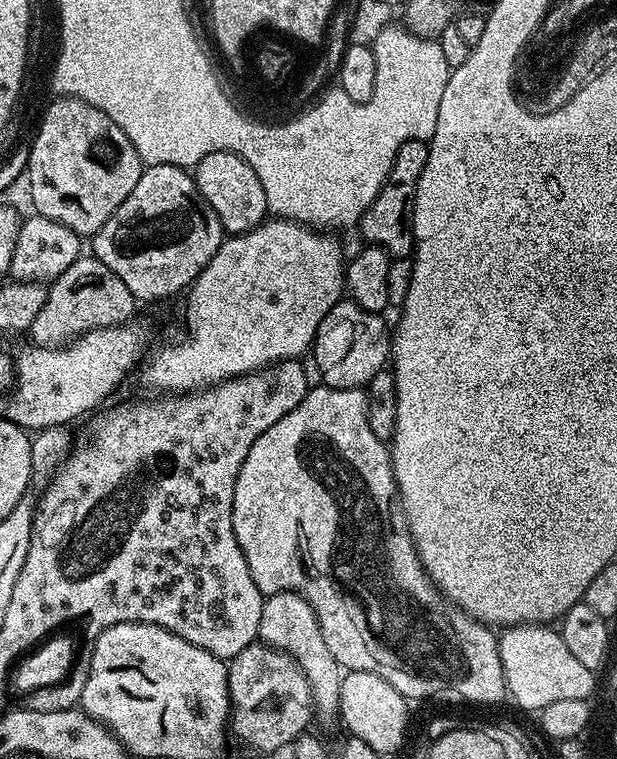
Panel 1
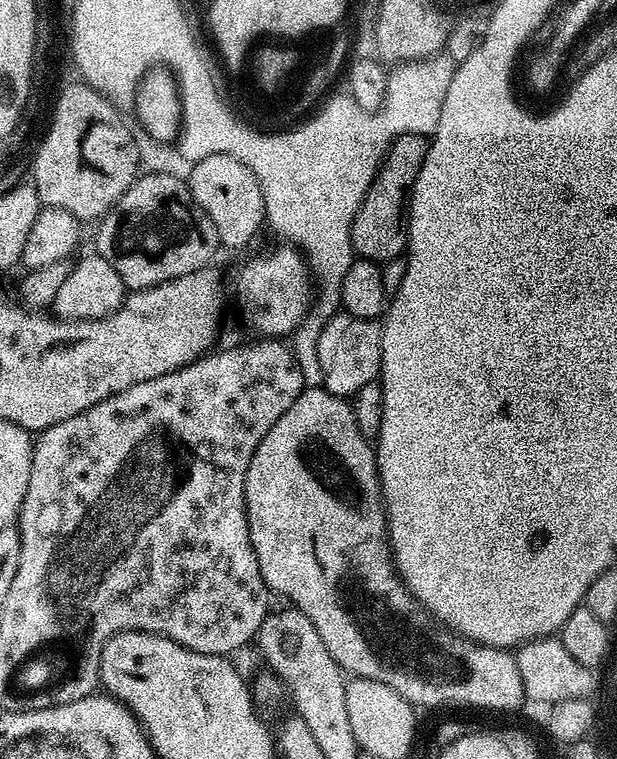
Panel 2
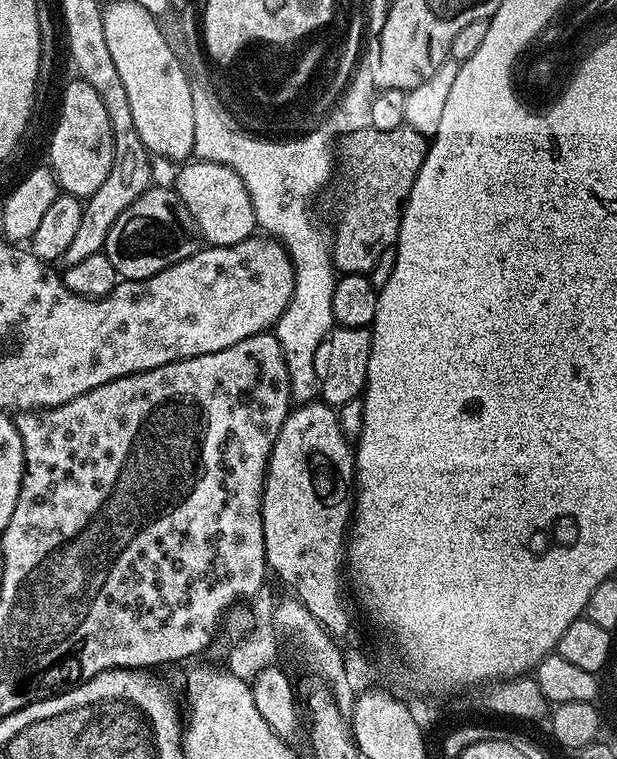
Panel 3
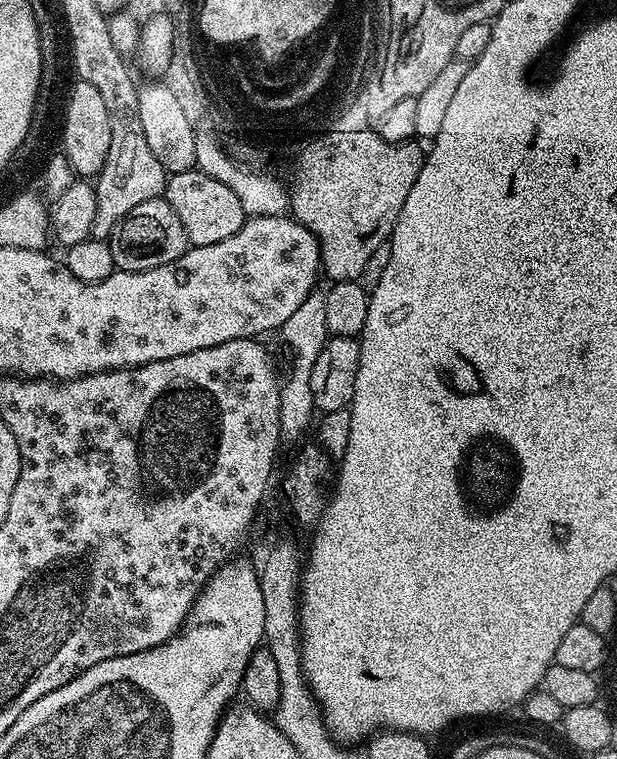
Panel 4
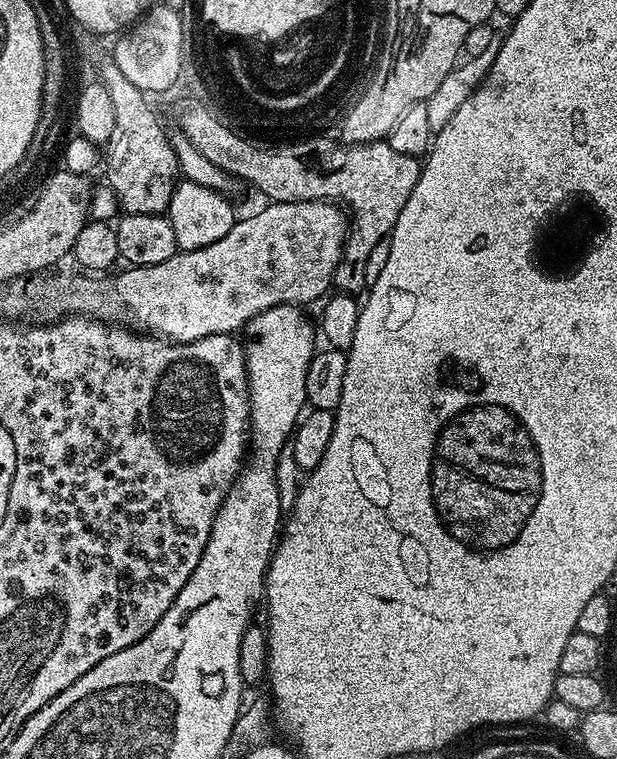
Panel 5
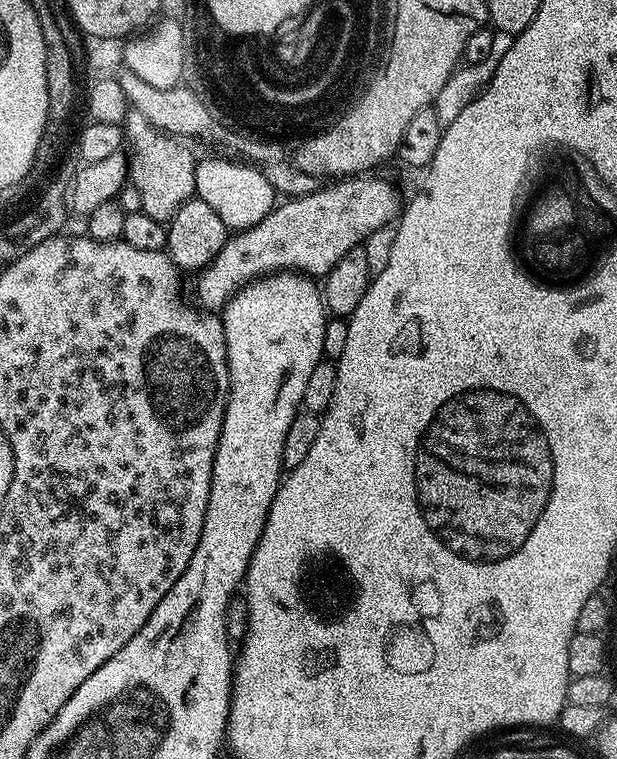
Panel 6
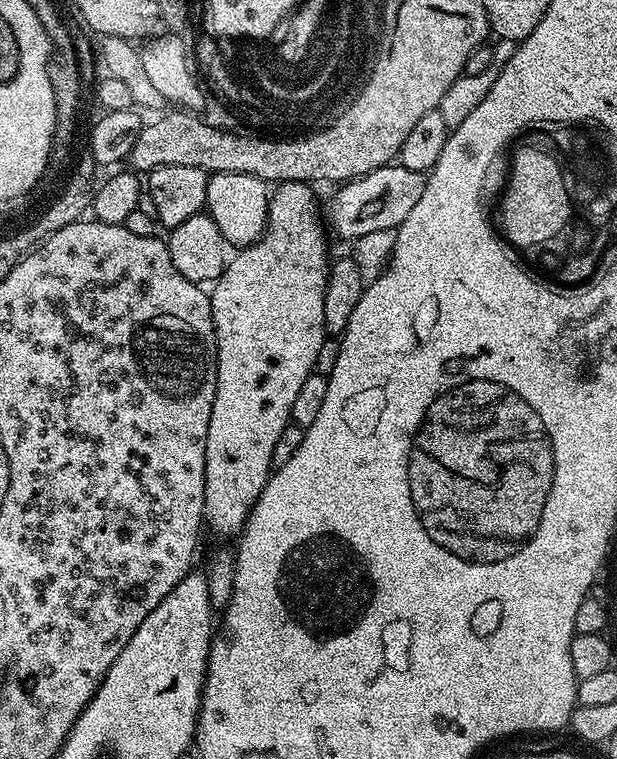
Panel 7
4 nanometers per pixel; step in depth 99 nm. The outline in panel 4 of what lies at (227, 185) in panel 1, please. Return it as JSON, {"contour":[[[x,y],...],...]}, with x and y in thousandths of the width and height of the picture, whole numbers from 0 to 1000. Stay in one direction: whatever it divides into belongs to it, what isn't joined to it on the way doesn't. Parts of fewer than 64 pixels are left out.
{"contour":[[[323,224],[274,231],[264,262],[282,271],[282,282],[288,282],[295,298],[301,298],[301,314],[313,327],[347,324],[347,319],[361,319],[365,314],[373,314],[373,308],[386,308],[399,289],[392,266],[386,266],[386,256],[379,256],[373,245],[360,245],[353,235],[340,235],[340,229]]]}

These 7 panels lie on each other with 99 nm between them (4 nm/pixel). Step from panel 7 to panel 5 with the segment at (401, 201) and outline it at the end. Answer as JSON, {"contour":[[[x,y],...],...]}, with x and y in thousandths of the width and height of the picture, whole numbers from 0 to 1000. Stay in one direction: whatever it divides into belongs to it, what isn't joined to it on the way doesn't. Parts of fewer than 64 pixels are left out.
{"contour":[[[528,264],[455,269],[434,266],[426,271],[429,274],[423,279],[415,279],[397,290],[395,286],[384,289],[373,308],[353,314],[353,319],[340,319],[340,324],[327,324],[327,329],[287,329],[276,340],[269,340],[269,345],[256,345],[250,350],[207,350],[203,352],[203,358],[190,357],[182,361],[190,364],[177,362],[173,366],[156,361],[53,362],[26,377],[34,379],[8,387],[10,406],[16,411],[41,411],[52,416],[45,419],[65,416],[75,410],[71,416],[78,424],[89,418],[102,419],[115,414],[144,419],[180,419],[193,428],[229,439],[300,453],[347,440],[387,439],[413,416],[444,403],[494,403],[493,401],[509,399],[512,394],[517,397],[530,391],[540,378],[538,362],[558,333],[558,319],[564,315],[567,290],[559,275],[549,267]]]}

